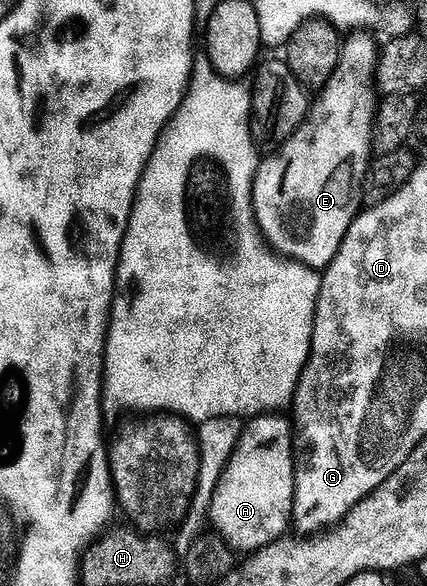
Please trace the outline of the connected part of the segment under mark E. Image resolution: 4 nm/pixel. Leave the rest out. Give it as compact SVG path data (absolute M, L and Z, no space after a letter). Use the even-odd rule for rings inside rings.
M360 40L357 44L347 43L343 49L343 58L337 68L337 72L326 87L328 93L328 113L324 116L320 128L316 128L312 132L312 136L308 136L305 140L301 138L293 138L280 148L280 156L272 156L261 163L260 169L256 171L256 185L252 188L252 208L256 212L256 224L260 228L264 239L268 241L271 251L279 254L281 257L287 258L289 261L304 265L305 268L313 270L327 270L335 262L336 256L340 253L340 248L344 245L344 240L348 236L348 232L352 228L352 223L362 211L360 203L364 200L364 183L368 180L368 163L374 160L374 125L376 122L376 113L378 111L378 92L373 84L374 61L378 56L377 45L374 46L368 40Z

